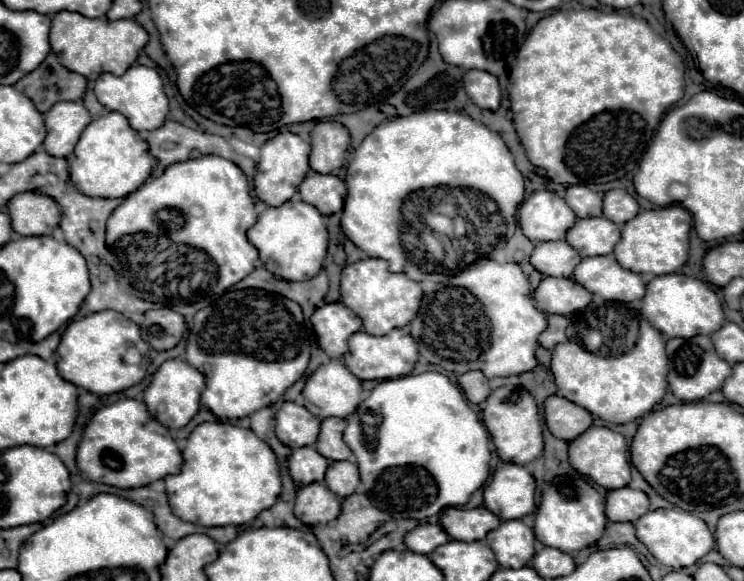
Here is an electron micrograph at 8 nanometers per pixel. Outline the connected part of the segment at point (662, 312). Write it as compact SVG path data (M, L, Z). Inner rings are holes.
M670 273L654 277L646 285L646 295L642 299L642 315L666 337L694 337L712 335L724 323L724 311L718 295L706 281L688 277L684 273Z

